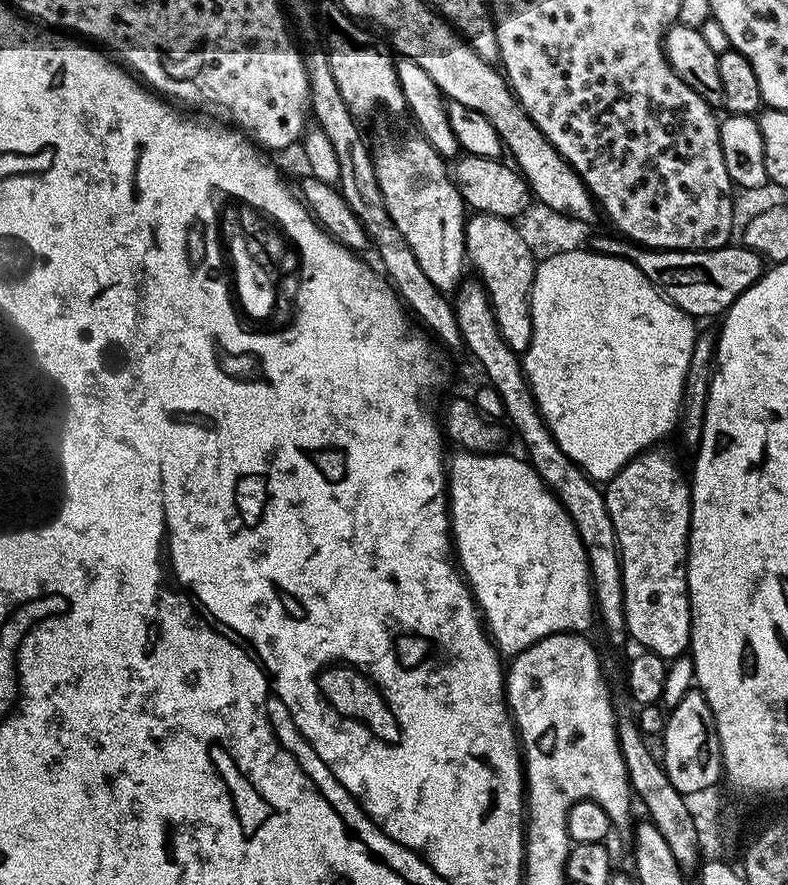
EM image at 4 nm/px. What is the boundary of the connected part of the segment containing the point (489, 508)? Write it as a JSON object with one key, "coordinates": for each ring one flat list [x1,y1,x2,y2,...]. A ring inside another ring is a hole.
{"coordinates":[[463,450,455,453,452,465,446,468,446,496,450,501,450,531,454,545,454,556,458,567,468,585,472,589,472,599,475,600,477,609,490,633,490,639,505,657,511,658,526,650,534,642,559,632,583,633,584,628,594,624,594,597,592,595,592,577,588,575,588,556,584,552,584,544,576,533,572,520,565,512,563,504,556,499,556,493,544,483,543,478,532,469,527,459,516,456,500,456,501,454,485,454,482,452,466,452]]}

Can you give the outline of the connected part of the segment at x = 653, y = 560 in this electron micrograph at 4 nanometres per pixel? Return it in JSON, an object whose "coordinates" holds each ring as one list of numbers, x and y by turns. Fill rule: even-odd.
{"coordinates":[[657,450,640,452,622,470,617,472,611,480,607,481,603,489,606,510,614,522,616,541,620,547,620,565,622,566,622,578,624,579,624,617,628,627,628,636,640,643,641,649,658,654,665,662,671,662,677,656,683,656,689,651,692,639,692,607,688,601,688,531,692,525,692,489,689,481,680,473,680,468,672,460,664,460,664,456]]}

